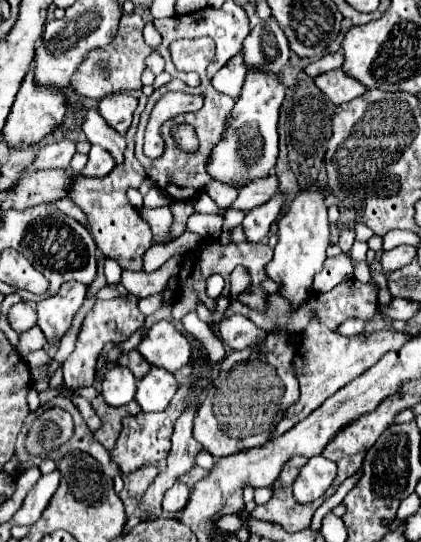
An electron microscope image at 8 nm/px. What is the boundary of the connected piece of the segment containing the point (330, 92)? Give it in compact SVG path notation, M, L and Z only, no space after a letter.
M330 70L314 78L314 84L330 98L332 104L344 104L362 96L362 84L350 80L342 70Z

